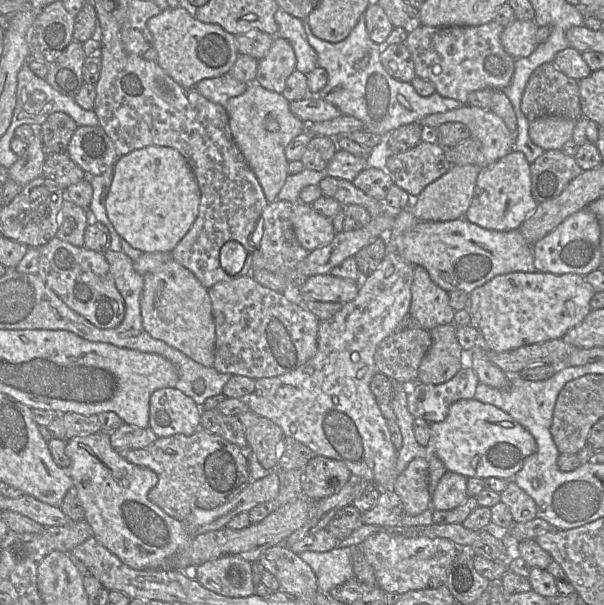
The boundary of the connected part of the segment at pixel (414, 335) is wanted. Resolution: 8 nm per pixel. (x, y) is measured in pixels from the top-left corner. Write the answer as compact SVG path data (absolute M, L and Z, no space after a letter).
M420 326L398 329L377 346L376 372L399 383L418 382L418 368L431 342L430 331Z

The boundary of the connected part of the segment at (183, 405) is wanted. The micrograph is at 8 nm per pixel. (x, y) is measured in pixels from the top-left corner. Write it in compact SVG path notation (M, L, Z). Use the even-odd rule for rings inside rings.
M162 388L150 397L149 427L157 437L186 436L201 428L202 409L177 388Z

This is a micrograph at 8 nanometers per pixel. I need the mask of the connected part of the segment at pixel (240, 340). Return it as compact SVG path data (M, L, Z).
M252 275L234 277L208 290L215 322L216 342L213 368L222 373L253 379L275 377L305 364L317 352L320 320L300 303L300 293L279 293L259 284Z

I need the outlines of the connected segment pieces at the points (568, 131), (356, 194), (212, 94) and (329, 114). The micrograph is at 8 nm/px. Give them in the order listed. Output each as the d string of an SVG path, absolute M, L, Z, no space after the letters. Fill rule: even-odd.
M541 117L529 123L529 137L544 151L562 150L565 143L572 140L575 123L561 117Z
M325 176L318 186L323 195L334 198L342 206L360 205L368 211L372 218L383 213L379 200L368 196L348 180Z
M226 73L220 77L203 79L194 87L204 98L225 108L227 101L243 94L248 85Z
M316 95L291 101L289 108L291 113L306 125L328 121L342 115L338 108Z

